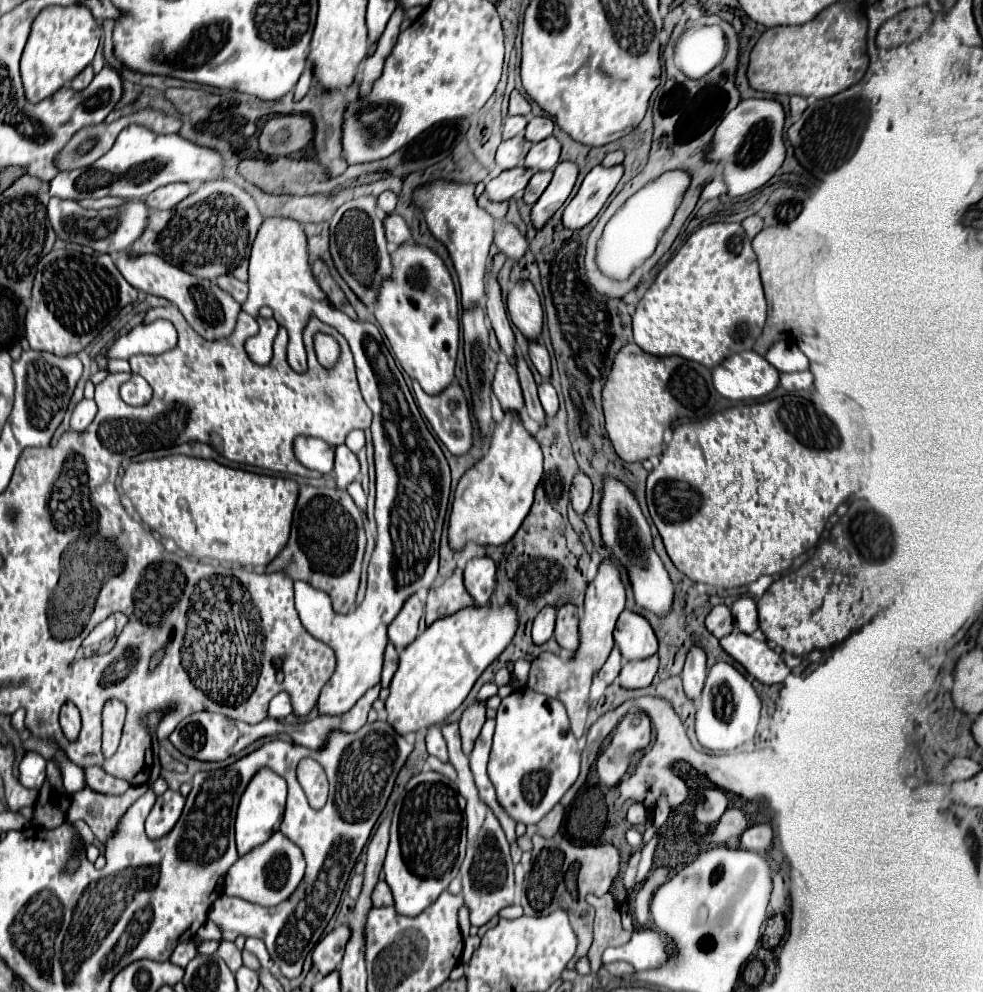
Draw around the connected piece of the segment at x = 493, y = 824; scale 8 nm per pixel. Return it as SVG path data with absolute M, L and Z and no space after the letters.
M456 723L444 725L442 735L448 743L448 759L458 773L458 779L456 779L458 791L460 791L460 795L466 797L464 819L466 819L466 841L468 843L466 843L466 857L460 865L462 897L464 897L464 905L470 911L470 923L474 927L482 927L492 917L496 917L500 909L514 903L514 863L510 859L508 841L506 841L506 835L500 827L498 819L494 817L490 807L486 807L478 797L478 789L474 785L470 767L468 767L468 757L460 749L458 725Z

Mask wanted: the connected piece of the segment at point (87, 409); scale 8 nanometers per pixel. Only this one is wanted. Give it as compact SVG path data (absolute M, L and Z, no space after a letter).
M82 399L82 401L74 407L74 411L72 411L70 427L72 427L74 431L84 431L84 429L92 423L94 417L96 417L96 403Z

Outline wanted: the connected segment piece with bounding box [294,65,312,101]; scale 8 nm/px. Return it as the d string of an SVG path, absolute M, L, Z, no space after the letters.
M308 65L308 67L306 67L306 71L302 73L302 77L300 77L300 81L298 81L298 85L296 85L296 89L294 89L294 101L300 101L300 99L308 93L310 85L312 85L312 67Z

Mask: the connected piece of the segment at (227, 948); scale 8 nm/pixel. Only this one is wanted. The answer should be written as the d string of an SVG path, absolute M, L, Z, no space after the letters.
M222 941L220 949L218 949L218 955L224 959L224 963L232 971L238 971L238 967L242 967L242 955L240 955L238 947L232 941Z

